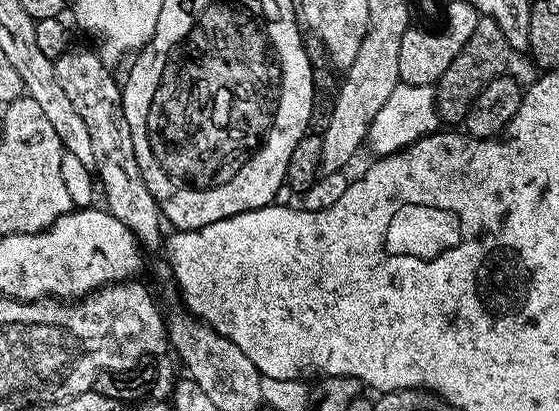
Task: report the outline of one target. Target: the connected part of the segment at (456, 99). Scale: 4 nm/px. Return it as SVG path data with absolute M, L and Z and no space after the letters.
M481 16L478 27L474 27L474 35L466 39L466 47L454 55L454 63L446 67L434 88L436 91L436 112L441 122L448 127L459 126L470 111L474 99L486 88L495 77L505 76L509 72L508 60L514 57L510 43L506 43L506 35L502 35L502 27L494 23L494 19Z

